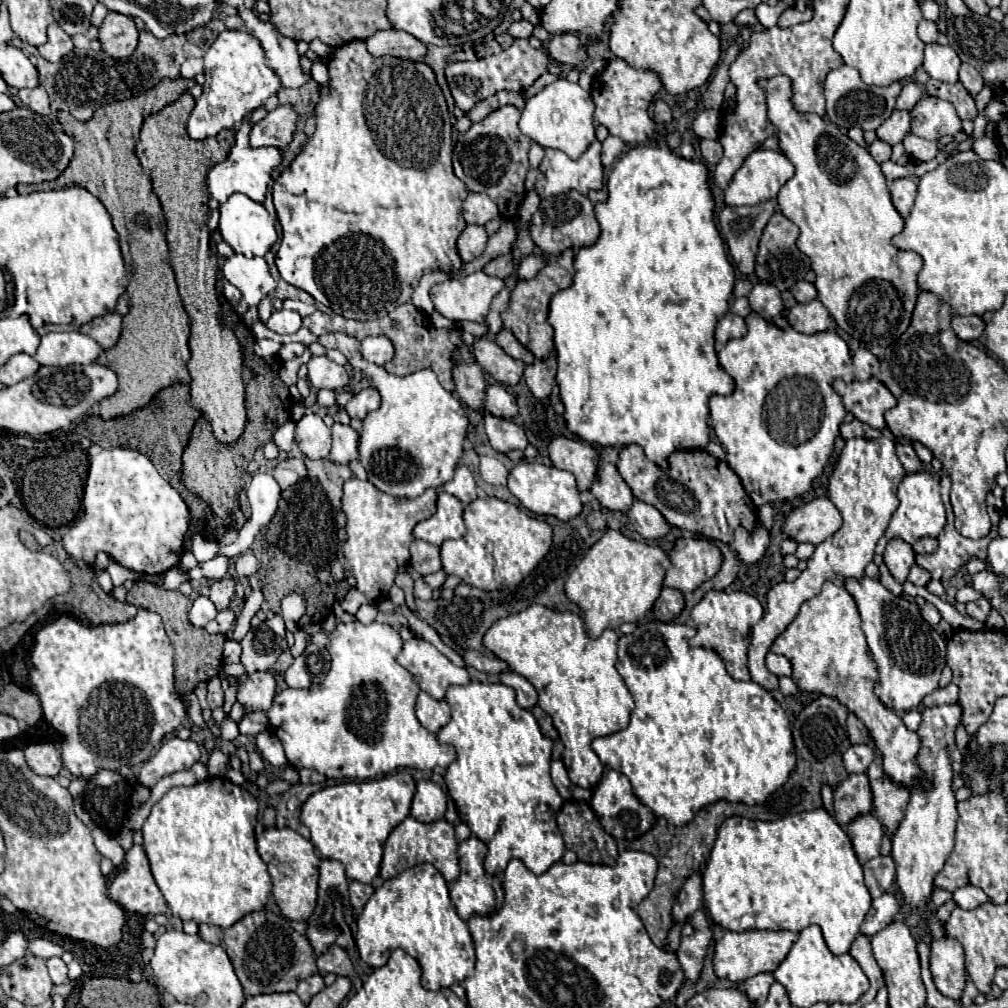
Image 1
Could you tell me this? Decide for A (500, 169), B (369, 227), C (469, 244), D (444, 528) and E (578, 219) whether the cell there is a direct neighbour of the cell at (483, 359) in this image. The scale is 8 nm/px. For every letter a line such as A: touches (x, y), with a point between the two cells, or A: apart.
A: apart
B: apart
C: apart
D: apart
E: apart

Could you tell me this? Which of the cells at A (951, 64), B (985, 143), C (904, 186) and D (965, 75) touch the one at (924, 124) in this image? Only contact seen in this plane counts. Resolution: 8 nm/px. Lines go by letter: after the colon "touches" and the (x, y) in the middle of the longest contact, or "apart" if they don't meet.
A: apart
B: apart
C: apart
D: apart

